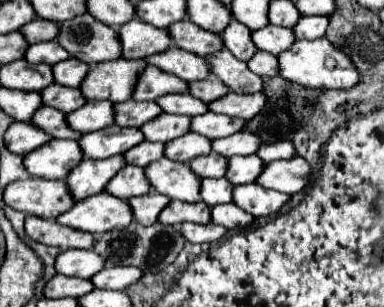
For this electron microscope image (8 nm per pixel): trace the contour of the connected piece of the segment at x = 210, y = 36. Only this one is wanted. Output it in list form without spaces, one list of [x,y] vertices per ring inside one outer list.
[[[182,19],[174,25],[170,25],[168,33],[174,39],[174,45],[178,49],[190,51],[190,53],[200,55],[200,57],[216,53],[224,47],[216,33],[208,33],[208,31],[200,29],[198,25],[192,25],[190,19]]]

